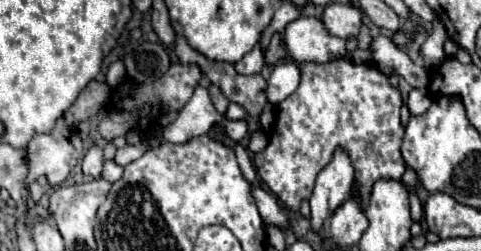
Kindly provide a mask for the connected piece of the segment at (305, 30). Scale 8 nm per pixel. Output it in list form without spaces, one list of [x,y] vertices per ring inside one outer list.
[[[303,17],[287,25],[285,49],[297,65],[325,63],[345,55],[345,39],[329,35],[321,19]]]

